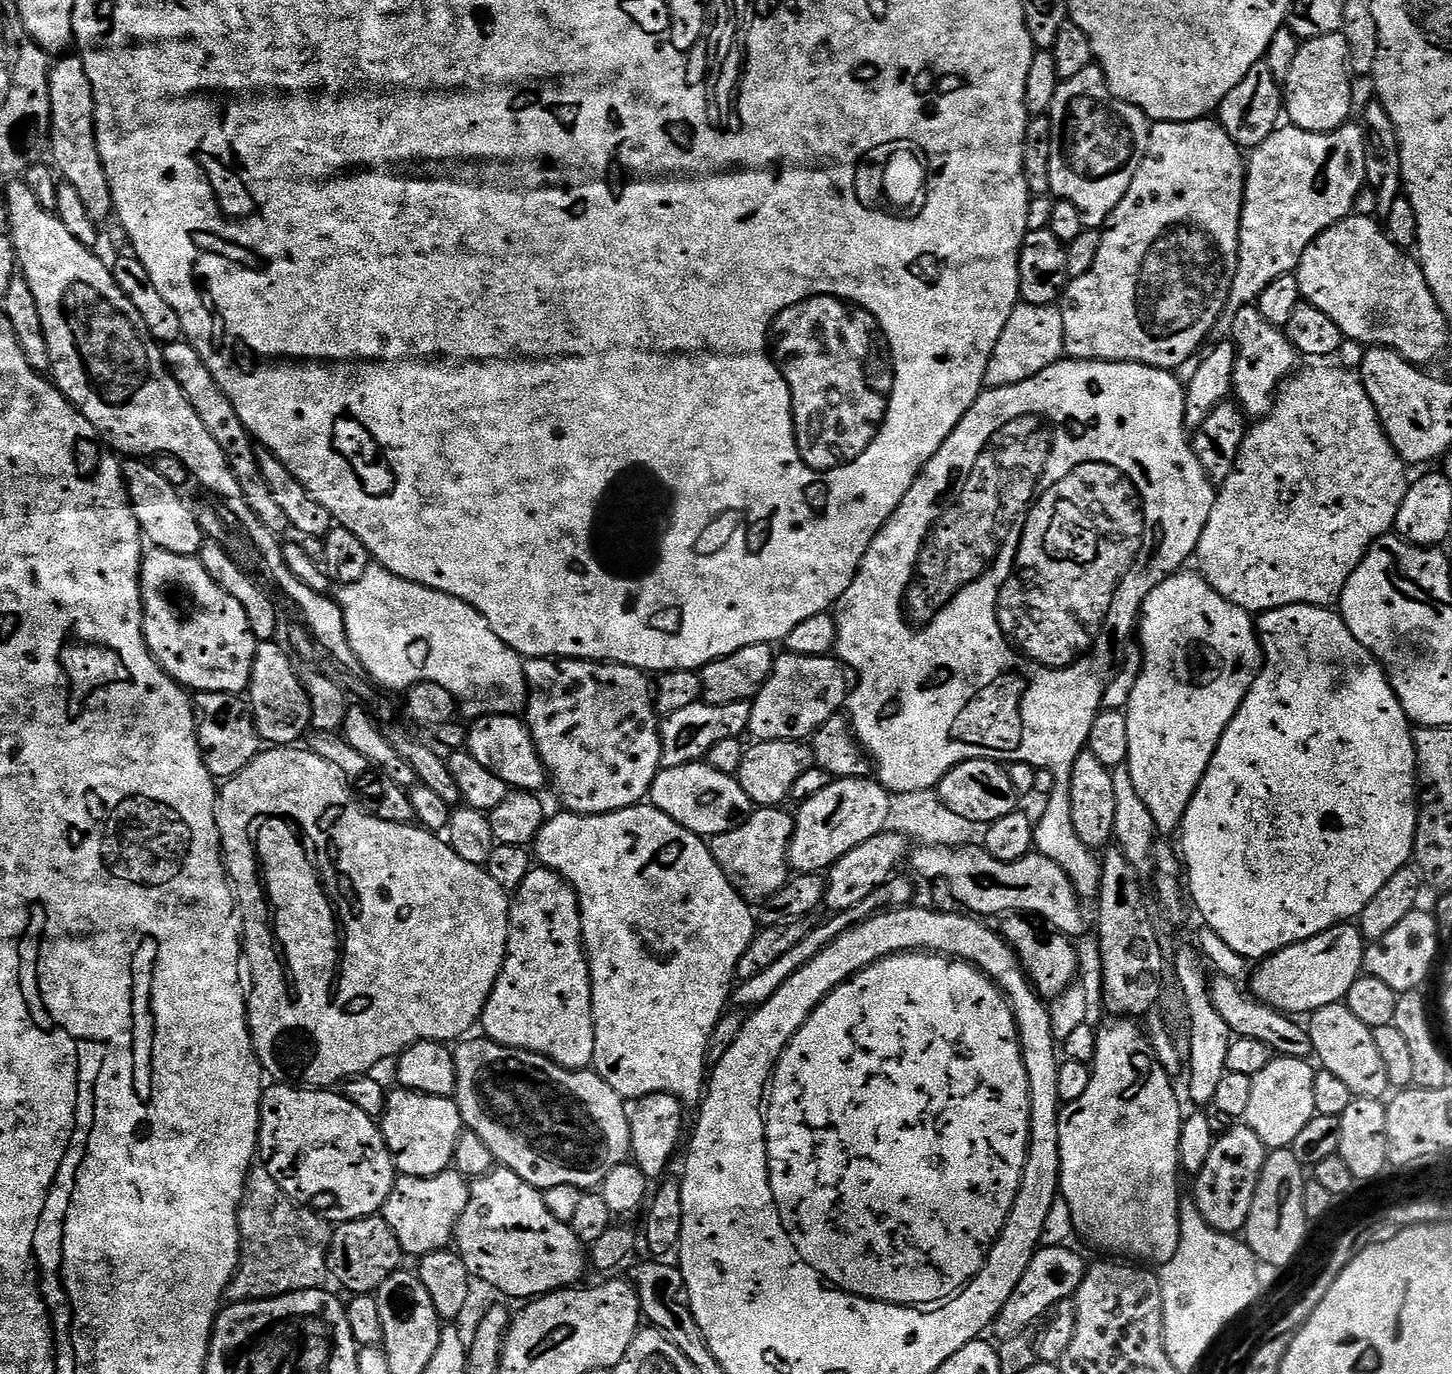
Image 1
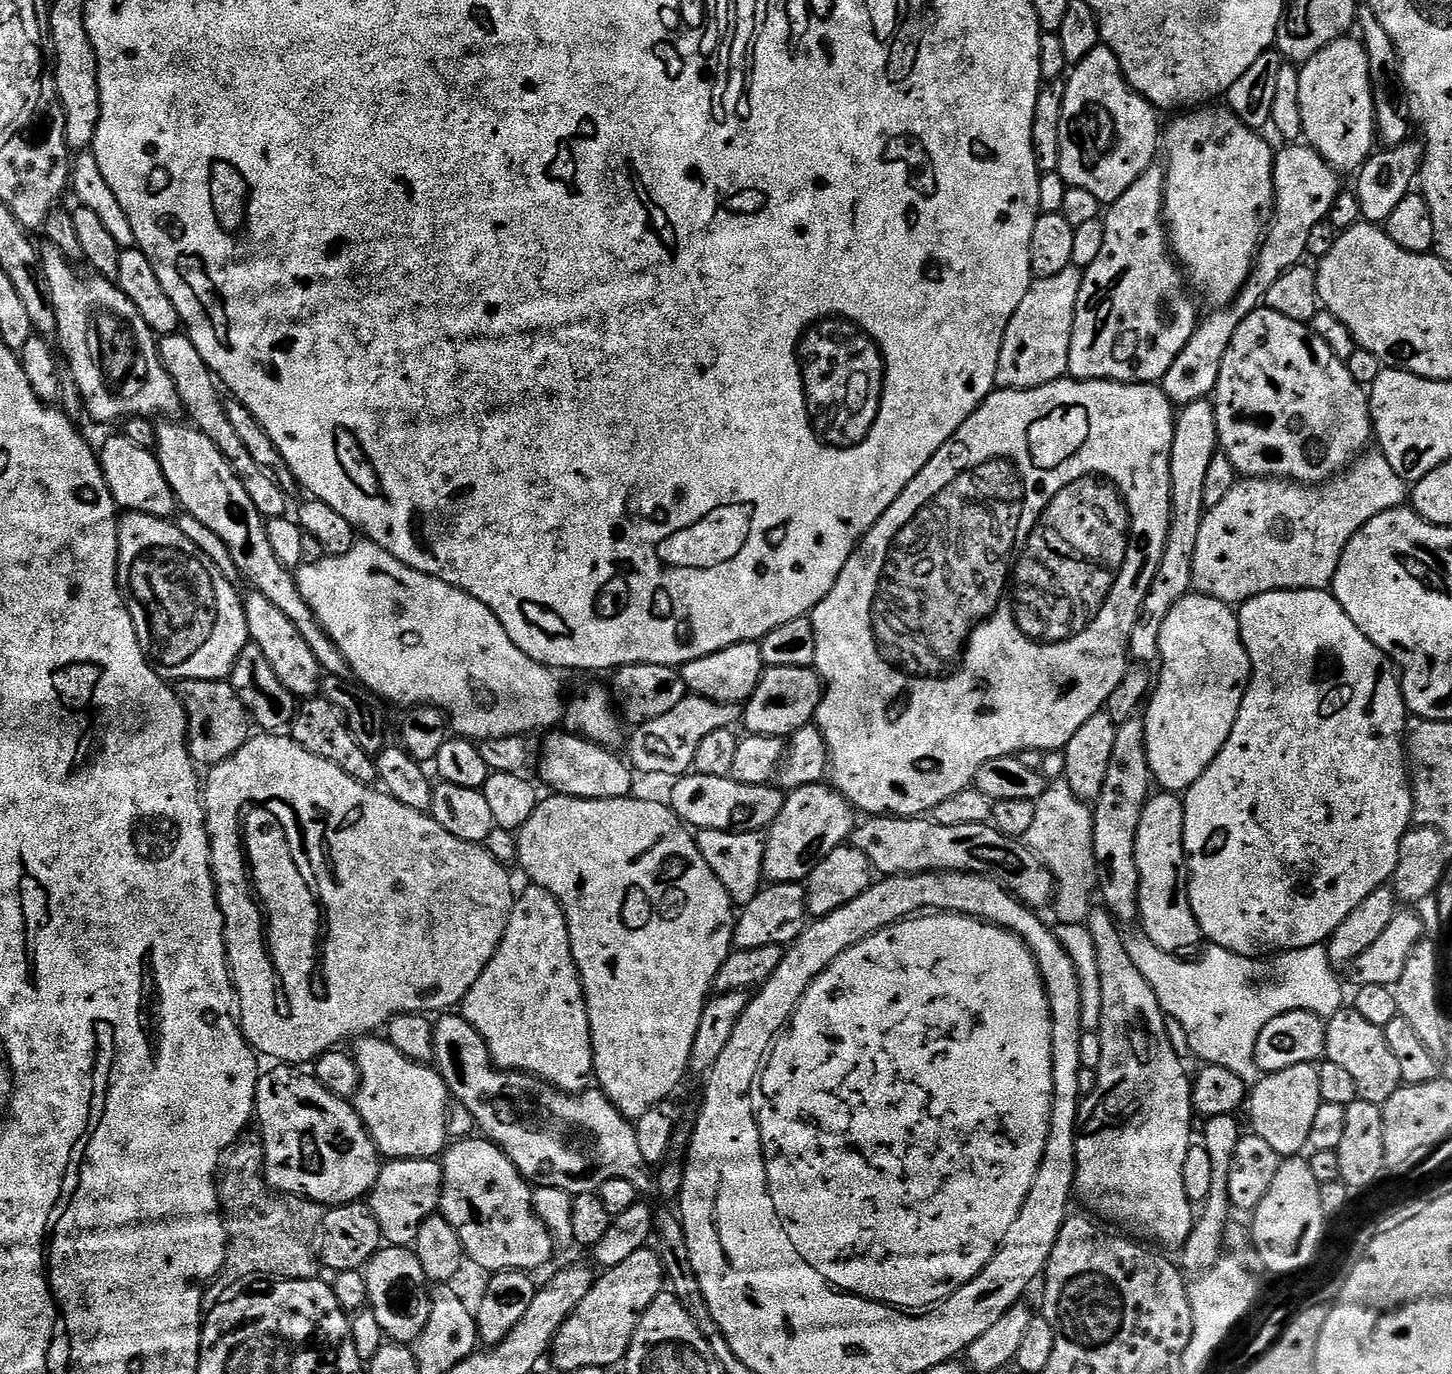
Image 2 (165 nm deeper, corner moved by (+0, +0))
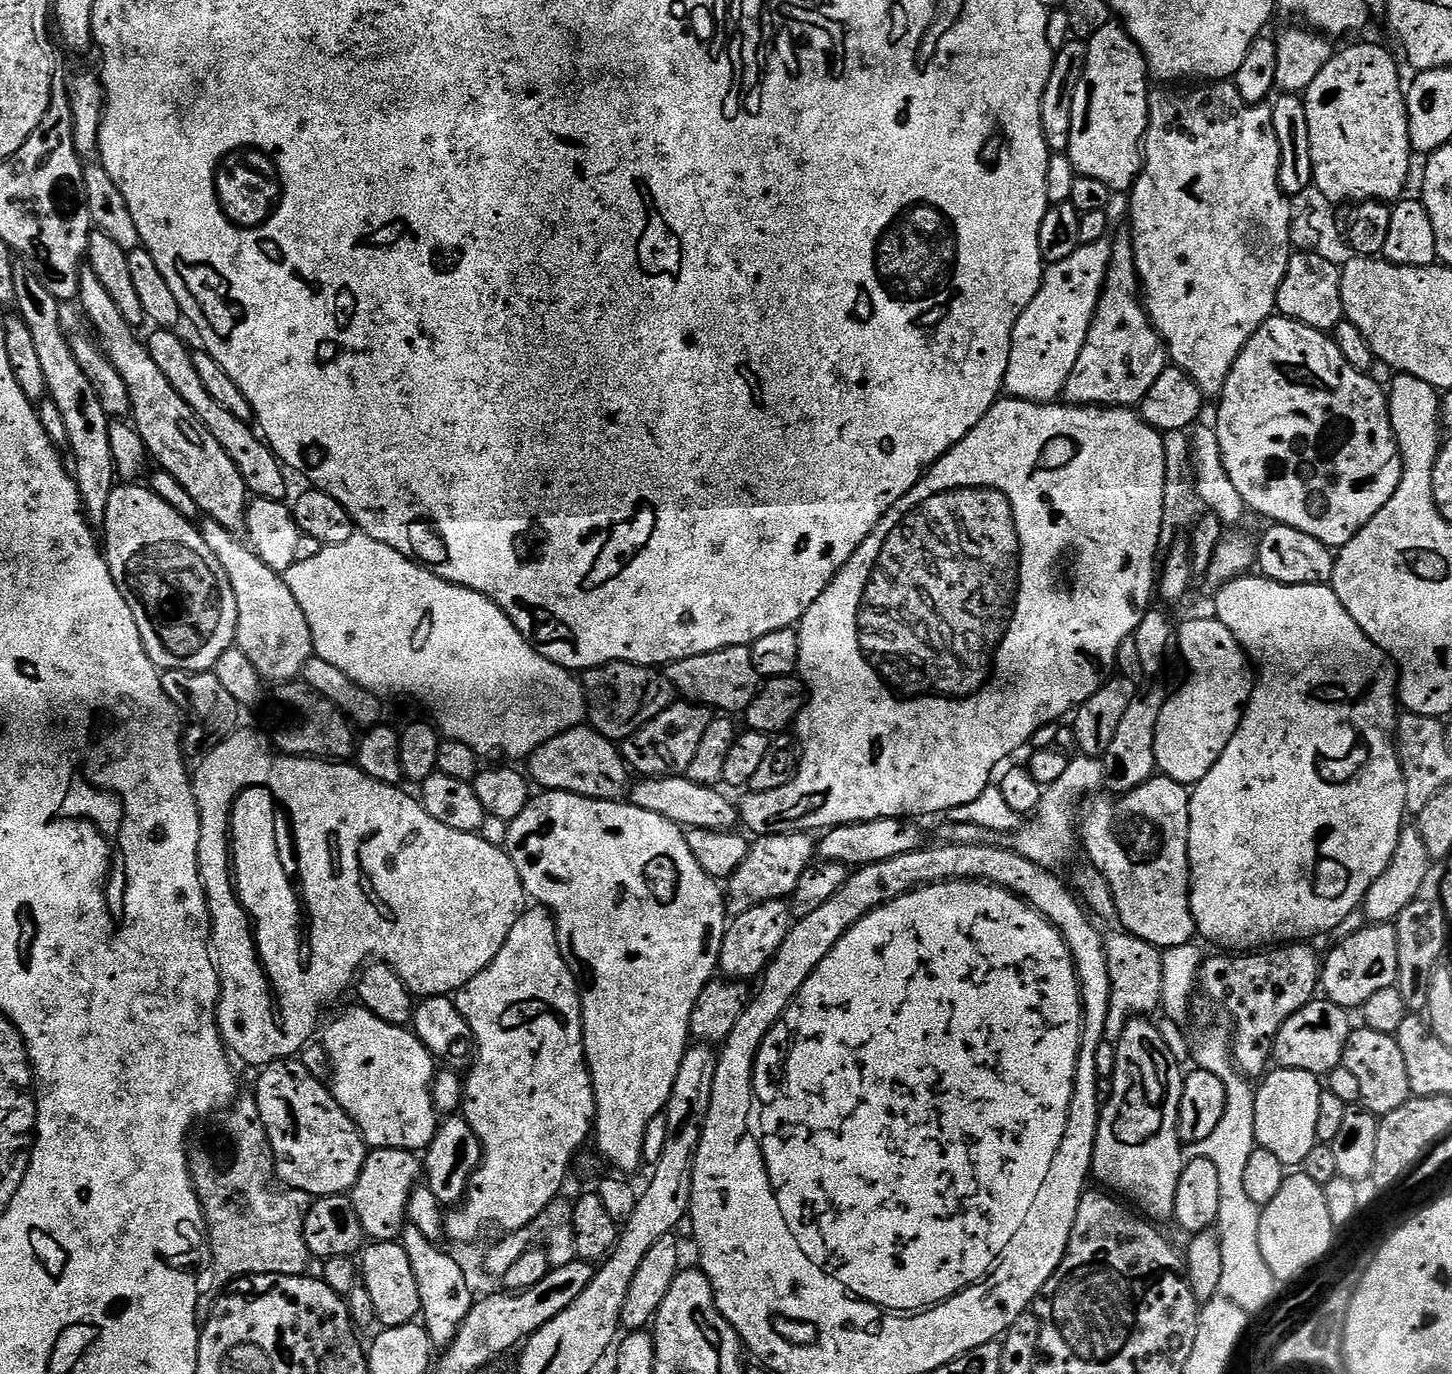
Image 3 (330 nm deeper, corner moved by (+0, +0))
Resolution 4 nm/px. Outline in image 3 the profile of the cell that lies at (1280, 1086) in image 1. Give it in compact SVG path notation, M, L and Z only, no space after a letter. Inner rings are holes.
M1277 1067L1259 1081L1256 1088L1256 1105L1254 1106L1256 1143L1259 1147L1270 1150L1270 1154L1274 1154L1274 1158L1278 1158L1278 1162L1282 1162L1285 1169L1296 1170L1303 1166L1306 1157L1310 1155L1310 1150L1314 1150L1314 1146L1318 1142L1316 1131L1318 1130L1318 1102L1321 1091L1321 1077L1306 1070Z

